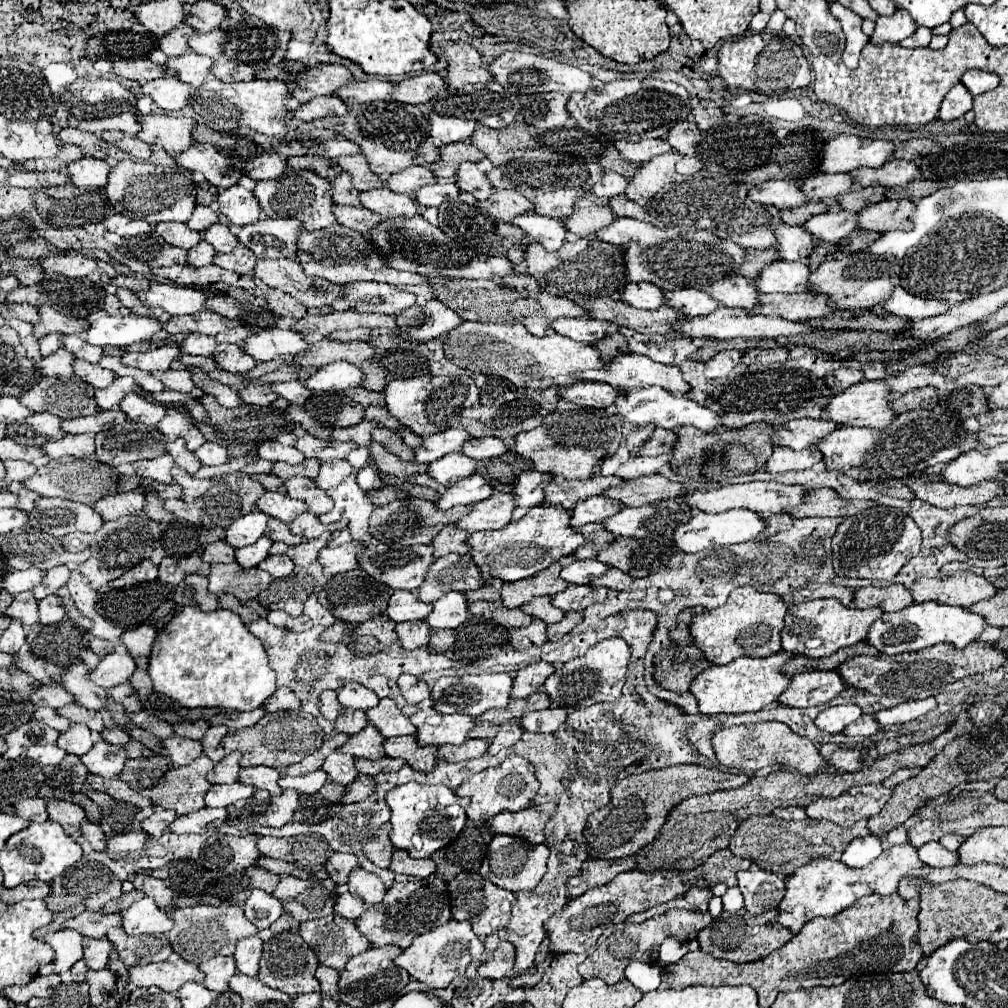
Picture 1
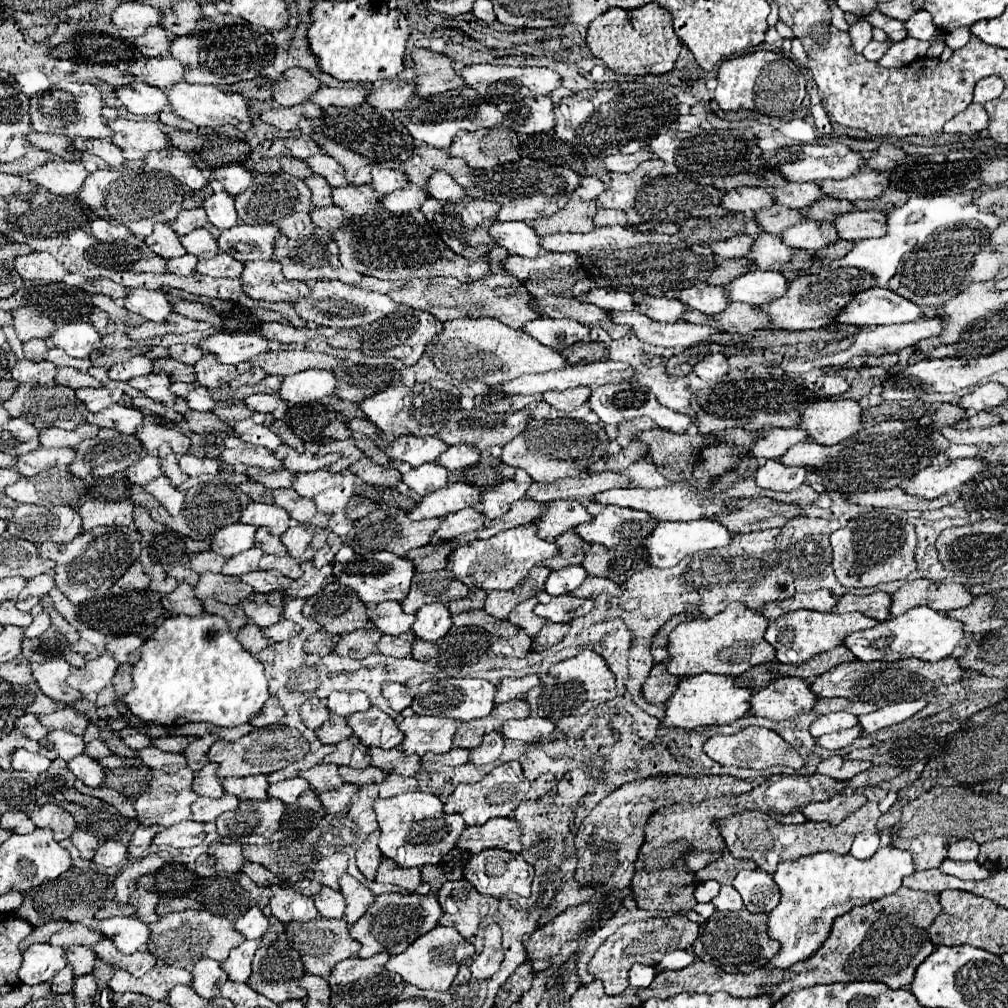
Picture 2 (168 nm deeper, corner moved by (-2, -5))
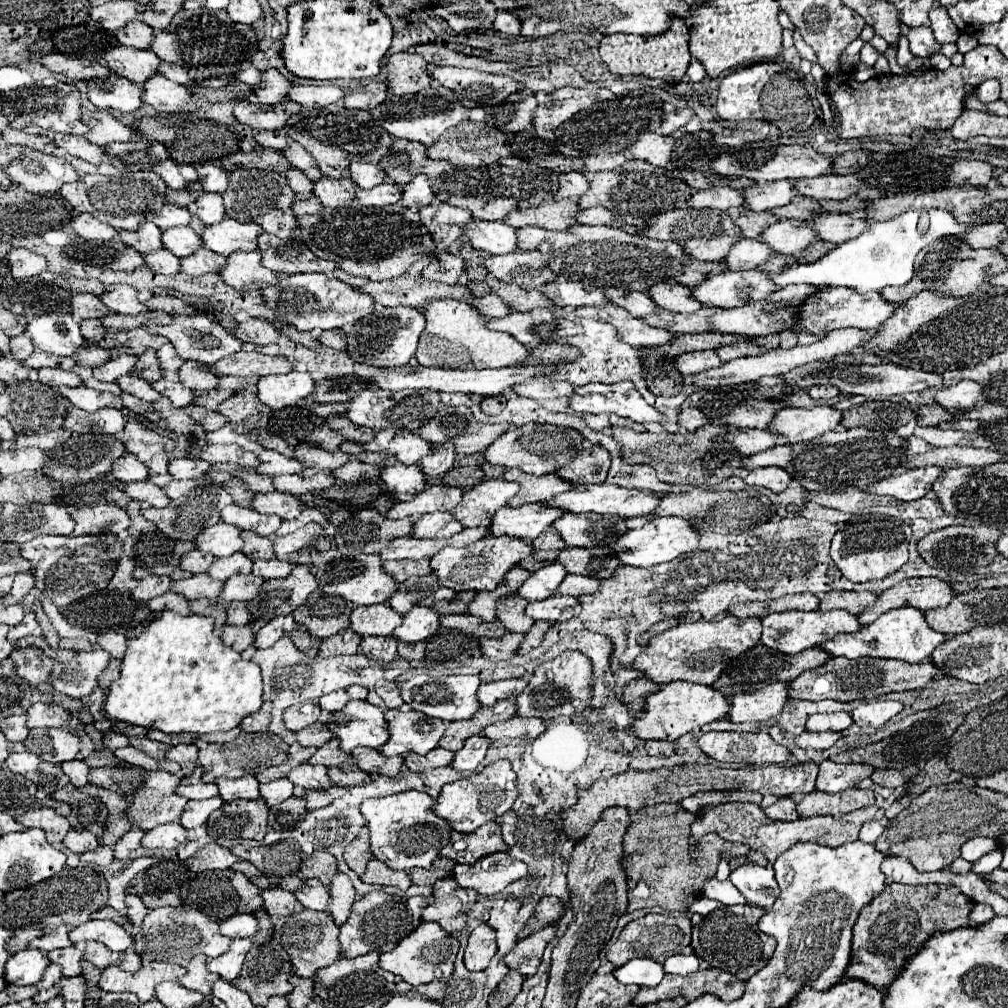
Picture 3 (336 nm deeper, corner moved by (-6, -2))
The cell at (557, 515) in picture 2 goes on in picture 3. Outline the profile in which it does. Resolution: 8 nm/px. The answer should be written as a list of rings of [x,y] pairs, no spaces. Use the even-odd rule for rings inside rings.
[[[542,503],[522,505],[518,509],[502,507],[490,521],[490,535],[510,535],[522,539],[536,539],[540,533],[552,529],[552,523],[562,515],[562,509],[546,507]]]

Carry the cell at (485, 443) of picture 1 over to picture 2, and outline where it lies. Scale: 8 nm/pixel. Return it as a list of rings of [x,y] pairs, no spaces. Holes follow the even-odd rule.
[[[456,444],[456,446],[450,446],[438,458],[438,464],[446,466],[448,470],[464,470],[464,468],[478,464],[480,458],[482,458],[482,454],[478,452],[478,448],[470,448],[468,444]]]

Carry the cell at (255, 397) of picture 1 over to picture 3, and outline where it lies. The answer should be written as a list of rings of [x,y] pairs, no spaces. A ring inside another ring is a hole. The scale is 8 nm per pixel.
[[[192,407],[190,409],[190,417],[200,423],[204,427],[204,431],[216,431],[220,429],[222,425],[226,425],[226,417],[222,417],[220,413],[214,413],[214,411],[208,411],[204,407]]]

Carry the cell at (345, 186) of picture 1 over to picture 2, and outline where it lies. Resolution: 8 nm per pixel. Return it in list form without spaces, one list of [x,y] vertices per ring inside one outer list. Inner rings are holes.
[[[310,176],[304,180],[306,186],[312,190],[312,202],[314,206],[332,206],[334,202],[330,200],[330,184],[322,180],[322,176]]]

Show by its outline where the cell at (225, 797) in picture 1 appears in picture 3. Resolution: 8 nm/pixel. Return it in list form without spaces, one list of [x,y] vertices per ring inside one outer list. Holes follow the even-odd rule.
[[[220,797],[216,799],[204,799],[204,801],[188,801],[186,809],[180,817],[180,823],[184,829],[194,829],[206,823],[208,815],[216,809],[220,809],[224,805],[224,801]]]

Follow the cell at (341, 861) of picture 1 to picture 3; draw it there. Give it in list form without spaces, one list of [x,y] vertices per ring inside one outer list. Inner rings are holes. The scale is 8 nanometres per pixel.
[[[320,851],[320,853],[314,853],[310,855],[306,861],[300,863],[300,873],[302,877],[316,877],[320,879],[324,885],[330,885],[332,877],[338,873],[336,869],[336,859],[326,853],[326,851]]]

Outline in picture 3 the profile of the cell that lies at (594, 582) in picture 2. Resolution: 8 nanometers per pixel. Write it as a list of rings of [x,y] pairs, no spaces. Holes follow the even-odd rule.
[[[566,575],[562,585],[558,585],[556,593],[558,595],[572,595],[580,597],[584,593],[594,593],[600,587],[600,581],[594,577],[584,577],[584,575]]]

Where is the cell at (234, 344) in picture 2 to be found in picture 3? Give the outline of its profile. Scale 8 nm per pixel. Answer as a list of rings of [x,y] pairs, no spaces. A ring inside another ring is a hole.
[[[172,315],[170,325],[146,327],[146,331],[150,335],[166,337],[174,345],[178,357],[182,357],[184,361],[198,361],[198,363],[212,365],[212,363],[220,361],[222,357],[230,357],[232,353],[242,349],[242,341],[238,341],[232,333],[222,329],[218,323],[210,321],[206,315]]]

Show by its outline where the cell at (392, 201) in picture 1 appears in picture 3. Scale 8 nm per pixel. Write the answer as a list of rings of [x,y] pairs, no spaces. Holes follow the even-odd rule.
[[[350,177],[342,179],[318,179],[314,181],[314,195],[320,199],[324,207],[344,207],[354,201],[358,187]]]

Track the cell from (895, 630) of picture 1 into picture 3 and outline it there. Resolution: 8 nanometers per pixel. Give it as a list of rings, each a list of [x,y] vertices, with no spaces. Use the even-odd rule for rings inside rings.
[[[902,607],[894,609],[890,613],[884,613],[870,625],[862,625],[858,633],[838,633],[836,637],[824,641],[818,645],[824,653],[832,657],[848,657],[848,659],[858,659],[858,657],[886,657],[886,659],[898,659],[906,663],[920,663],[930,657],[930,653],[944,643],[946,635],[938,633],[928,627],[924,613],[918,609]]]

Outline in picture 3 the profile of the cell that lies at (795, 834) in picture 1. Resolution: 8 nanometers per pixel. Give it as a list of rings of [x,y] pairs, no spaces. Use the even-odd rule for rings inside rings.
[[[726,803],[726,805],[718,805],[718,807],[710,809],[708,813],[700,815],[692,823],[692,839],[700,839],[706,833],[716,833],[724,841],[744,843],[750,849],[764,853],[766,859],[770,863],[774,863],[780,853],[784,853],[786,849],[790,849],[796,843],[814,841],[818,845],[826,845],[826,847],[840,847],[840,845],[844,845],[848,841],[856,841],[862,823],[872,819],[874,813],[876,813],[876,805],[856,809],[852,813],[842,815],[840,819],[834,819],[834,817],[810,817],[810,819],[798,819],[798,821],[786,823],[786,821],[768,819],[760,805],[754,805],[754,803]]]

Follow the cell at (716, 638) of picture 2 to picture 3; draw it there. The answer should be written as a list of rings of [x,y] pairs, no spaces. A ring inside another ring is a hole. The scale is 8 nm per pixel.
[[[726,615],[718,621],[696,621],[696,623],[678,623],[672,629],[652,637],[644,651],[634,659],[632,669],[638,669],[650,681],[664,685],[672,681],[688,681],[700,685],[712,685],[722,673],[724,665],[746,653],[746,649],[760,643],[762,625],[760,619],[738,619]]]

